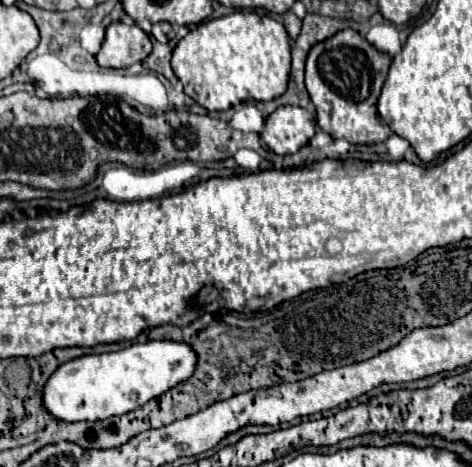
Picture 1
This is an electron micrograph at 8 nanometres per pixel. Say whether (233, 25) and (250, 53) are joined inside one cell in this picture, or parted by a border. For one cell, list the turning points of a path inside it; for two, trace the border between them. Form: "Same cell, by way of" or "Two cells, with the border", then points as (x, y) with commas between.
Same cell, by way of (244, 29), (247, 54)

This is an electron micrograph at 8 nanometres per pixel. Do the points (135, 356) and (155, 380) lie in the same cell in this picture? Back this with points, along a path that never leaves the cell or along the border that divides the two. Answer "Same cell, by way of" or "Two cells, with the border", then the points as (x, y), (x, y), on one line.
Same cell, by way of (146, 365)

